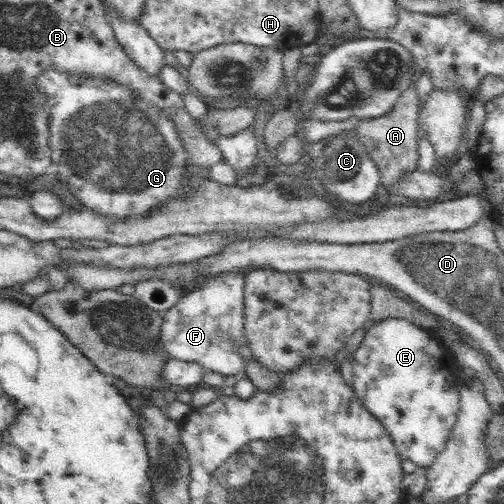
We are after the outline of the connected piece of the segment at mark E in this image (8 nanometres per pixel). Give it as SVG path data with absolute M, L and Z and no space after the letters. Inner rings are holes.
M390 317L367 325L366 336L356 350L351 365L354 393L361 398L366 409L385 425L402 458L412 461L418 467L432 466L445 447L460 411L460 377L452 360L450 347L435 333L423 330L406 320Z

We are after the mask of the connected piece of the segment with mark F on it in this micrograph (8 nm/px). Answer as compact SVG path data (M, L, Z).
M222 272L222 274L206 274L206 276L202 276L202 282L198 283L196 287L193 288L192 291L187 292L186 294L182 294L182 297L179 301L164 312L163 315L163 324L161 329L161 342L159 346L157 346L157 352L159 354L163 354L165 359L176 359L178 361L186 361L186 362L196 362L200 364L204 370L211 371L215 373L220 373L227 376L246 376L245 373L245 355L248 354L247 344L244 339L243 334L243 297L244 297L244 275L242 272Z

